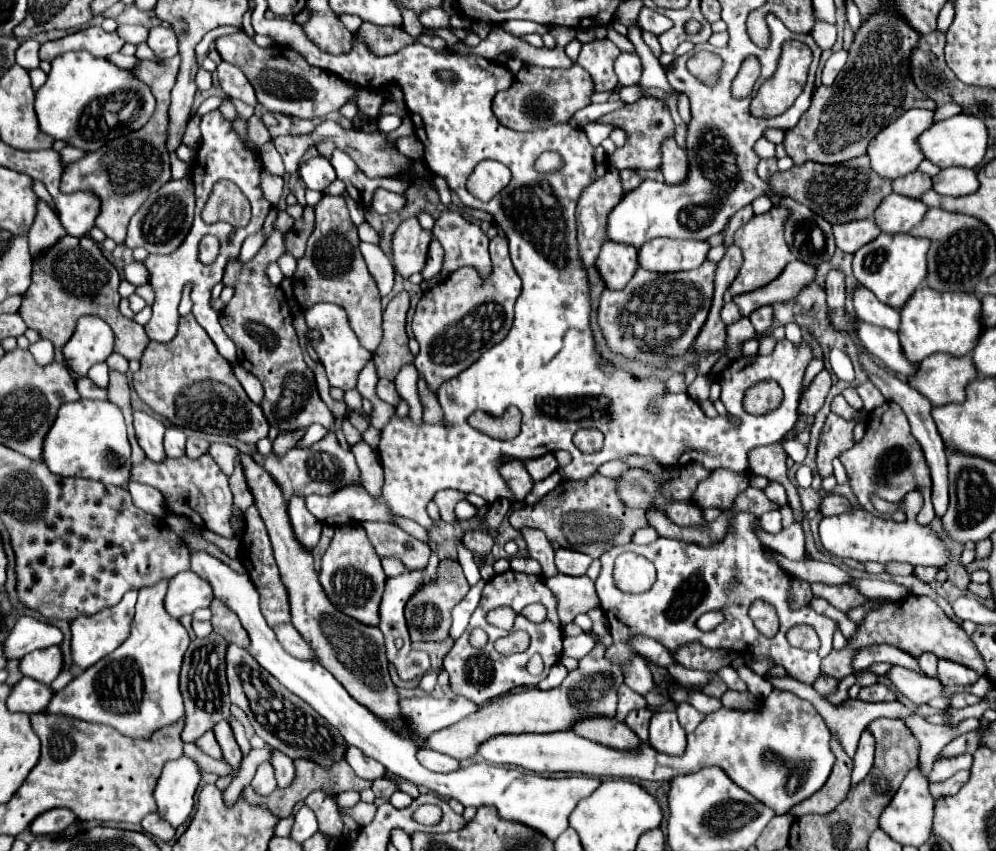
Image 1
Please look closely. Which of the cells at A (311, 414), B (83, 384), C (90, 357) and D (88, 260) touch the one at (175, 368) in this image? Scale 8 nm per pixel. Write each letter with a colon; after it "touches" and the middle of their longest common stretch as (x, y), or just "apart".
A: touches (264, 414)
B: apart
C: apart
D: touches (145, 350)

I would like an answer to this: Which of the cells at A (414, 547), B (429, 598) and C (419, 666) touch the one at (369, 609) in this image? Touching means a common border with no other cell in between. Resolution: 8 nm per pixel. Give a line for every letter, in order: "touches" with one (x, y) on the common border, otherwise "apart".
A: touches (370, 541)
B: apart
C: touches (381, 602)

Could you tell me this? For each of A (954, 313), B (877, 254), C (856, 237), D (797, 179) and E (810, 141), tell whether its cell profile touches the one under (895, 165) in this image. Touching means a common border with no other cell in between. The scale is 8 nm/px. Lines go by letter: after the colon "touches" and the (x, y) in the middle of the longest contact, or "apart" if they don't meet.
A: apart
B: apart
C: apart
D: touches (874, 169)
E: touches (894, 120)

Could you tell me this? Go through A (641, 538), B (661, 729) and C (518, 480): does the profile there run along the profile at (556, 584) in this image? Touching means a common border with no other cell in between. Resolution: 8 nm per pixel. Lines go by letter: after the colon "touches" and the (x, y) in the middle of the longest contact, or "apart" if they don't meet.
A: apart
B: apart
C: apart

